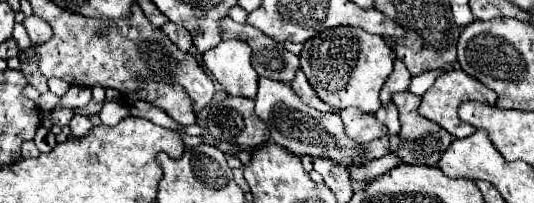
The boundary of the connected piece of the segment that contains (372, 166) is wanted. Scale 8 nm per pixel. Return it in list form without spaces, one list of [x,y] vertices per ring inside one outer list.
[[[390,153],[386,157],[380,157],[376,161],[366,161],[362,165],[352,165],[350,167],[350,181],[352,183],[360,183],[360,181],[366,181],[366,179],[372,179],[372,177],[380,177],[382,173],[386,173],[386,169],[390,169],[392,165],[398,165],[400,159]]]

